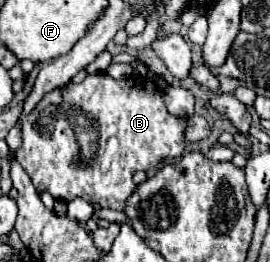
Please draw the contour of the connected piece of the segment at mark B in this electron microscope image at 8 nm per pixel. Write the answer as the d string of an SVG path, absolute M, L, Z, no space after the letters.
M96 73L76 85L58 87L44 95L22 123L22 147L16 153L16 161L32 179L34 187L52 193L54 199L72 201L74 197L82 197L88 203L122 211L130 191L136 187L132 181L134 171L148 171L160 161L182 155L186 149L186 125L186 117L176 117L166 109L162 91L156 89L154 81L140 75L116 81L108 73Z

